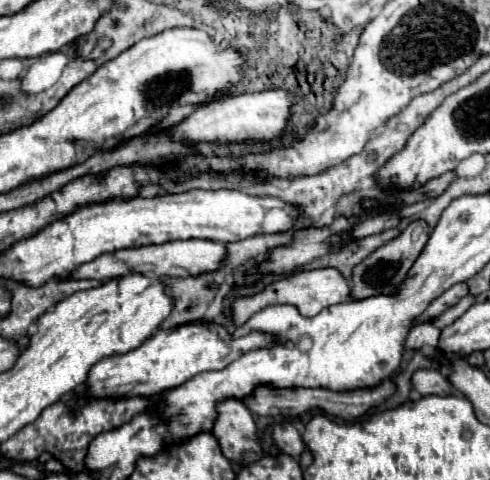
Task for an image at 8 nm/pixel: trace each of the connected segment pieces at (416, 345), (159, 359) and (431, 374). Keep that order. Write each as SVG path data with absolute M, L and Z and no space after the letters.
M432 322L418 324L410 330L404 350L422 350L422 348L436 348L440 342L440 328L436 328Z
M190 322L172 330L158 330L140 348L100 360L88 374L86 392L96 398L154 396L158 392L164 392L188 382L192 376L200 372L222 370L248 350L274 346L276 342L280 342L276 336L264 334L264 332L252 332L252 334L234 338L228 328L214 322Z
M416 370L412 374L412 388L420 394L420 396L430 396L430 394L452 394L452 386L448 382L448 378L438 372L438 370Z

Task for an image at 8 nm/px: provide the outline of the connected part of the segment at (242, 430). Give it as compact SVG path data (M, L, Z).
M226 398L216 404L216 412L218 418L212 434L218 438L224 456L228 460L240 460L242 464L258 460L262 456L262 446L248 408L236 398Z

